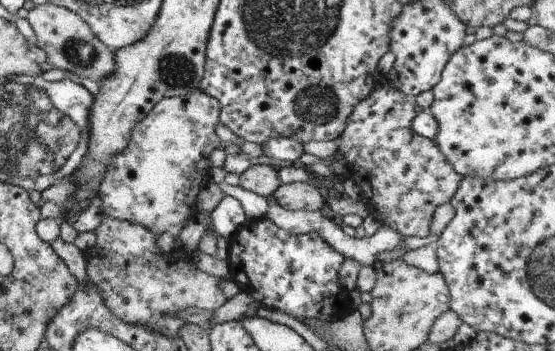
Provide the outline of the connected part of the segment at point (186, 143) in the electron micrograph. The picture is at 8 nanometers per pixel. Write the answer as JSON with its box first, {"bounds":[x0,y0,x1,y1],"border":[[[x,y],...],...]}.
{"bounds":[95,88,220,239],"border":[[[198,88],[181,97],[167,97],[157,101],[157,104],[133,126],[127,146],[121,152],[113,154],[113,158],[107,164],[95,201],[100,210],[103,210],[104,216],[143,226],[157,236],[168,232],[176,239],[187,220],[196,213],[194,204],[197,193],[204,184],[210,182],[208,156],[220,143],[215,135],[217,122],[219,102]]]}

